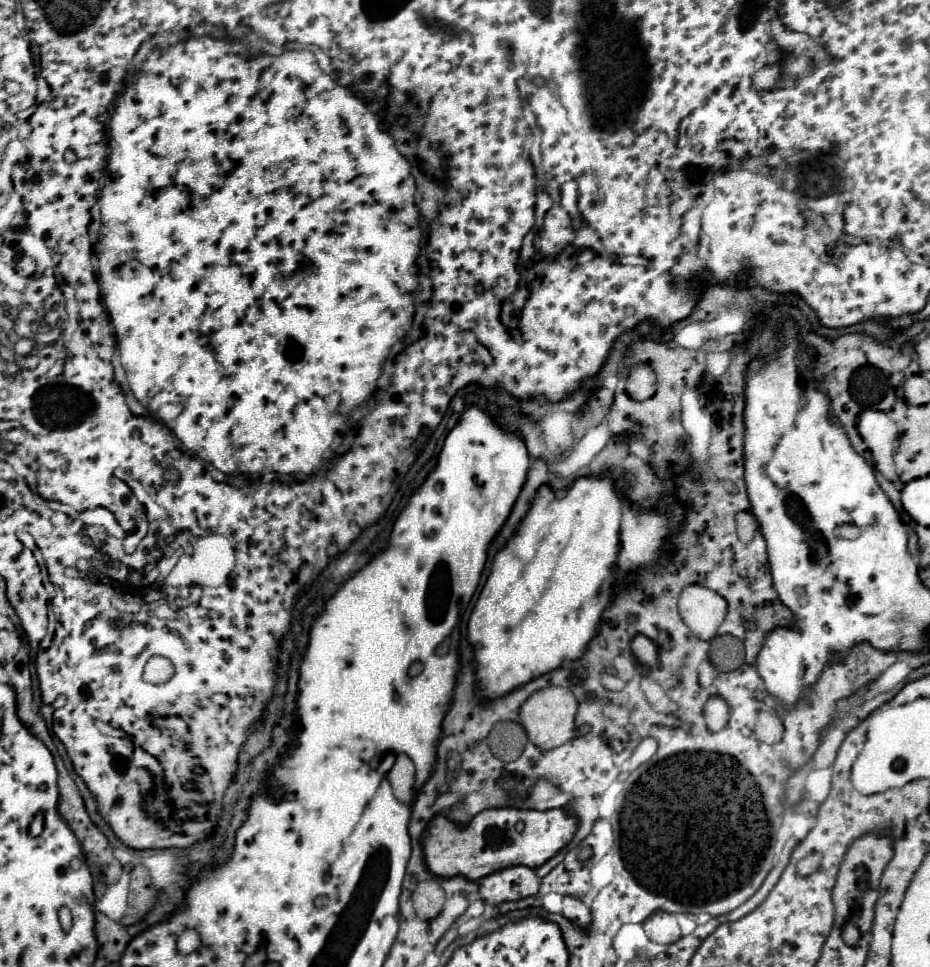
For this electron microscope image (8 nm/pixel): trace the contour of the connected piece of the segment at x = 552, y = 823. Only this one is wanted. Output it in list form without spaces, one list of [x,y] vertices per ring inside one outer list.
[[[486,809],[472,817],[466,825],[458,825],[446,815],[438,815],[430,821],[424,833],[424,859],[428,869],[438,877],[464,875],[470,881],[478,881],[490,873],[514,865],[526,865],[532,869],[540,867],[572,839],[574,829],[576,821],[564,809]]]

